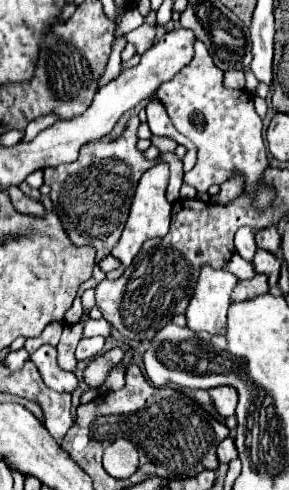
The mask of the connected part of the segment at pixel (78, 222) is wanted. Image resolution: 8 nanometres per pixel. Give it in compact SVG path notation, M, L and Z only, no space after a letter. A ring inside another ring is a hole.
M132 116L126 132L116 142L110 142L110 144L90 142L82 148L78 160L70 162L70 164L56 166L56 168L44 168L44 182L52 186L50 198L54 202L54 210L60 216L68 238L76 246L92 246L96 250L97 263L93 269L92 277L80 286L72 308L64 314L66 324L80 322L82 312L84 312L81 302L82 294L84 291L96 287L106 278L106 274L100 270L98 262L106 254L110 254L110 250L120 240L120 234L128 220L132 196L136 192L136 184L138 184L140 176L154 164L168 162L170 174L172 174L172 186L176 186L176 198L180 198L180 186L182 186L182 174L184 174L182 160L178 160L176 154L164 154L162 158L148 160L144 156L144 152L138 148L138 126L140 126L138 116ZM96 160L102 160L102 164ZM110 160L116 160L116 164L112 164Z

